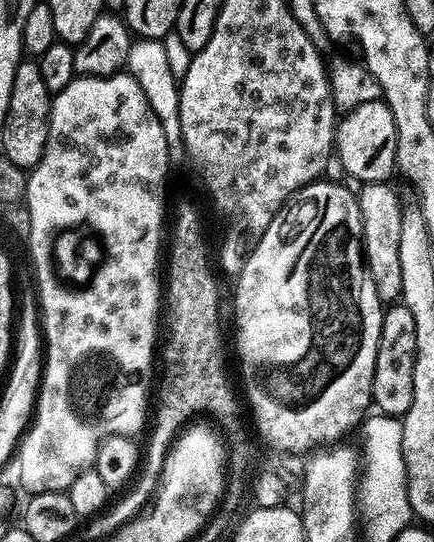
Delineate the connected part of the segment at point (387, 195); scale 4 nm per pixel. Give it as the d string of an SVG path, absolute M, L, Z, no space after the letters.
M366 182L357 194L363 224L361 241L365 265L375 284L375 292L385 304L393 304L400 299L403 284L403 272L399 269L399 224L403 201L391 187L389 182Z

